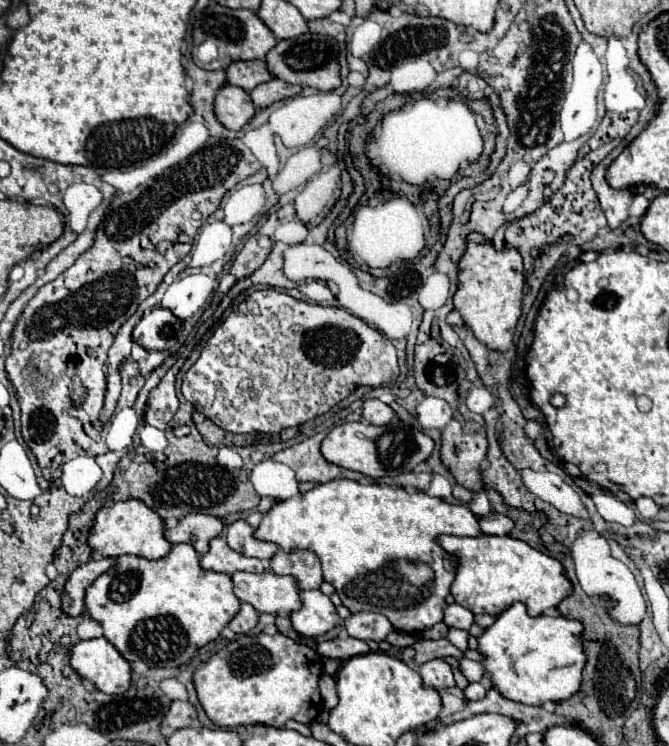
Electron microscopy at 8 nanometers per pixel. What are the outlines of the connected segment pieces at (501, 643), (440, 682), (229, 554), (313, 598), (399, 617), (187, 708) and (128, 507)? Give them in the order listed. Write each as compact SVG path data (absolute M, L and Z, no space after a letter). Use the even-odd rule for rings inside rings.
M521 602L501 612L497 622L479 636L479 652L485 654L483 666L487 674L493 676L493 686L497 686L505 698L529 706L571 698L581 686L587 660L583 650L583 624L579 620L563 616L533 618Z
M433 658L429 662L423 662L419 666L419 674L421 674L425 686L437 688L437 690L445 690L449 686L455 686L451 666L443 658Z
M217 536L211 540L211 548L207 554L201 556L201 566L205 570L215 570L215 572L225 572L225 574L233 574L237 570L245 570L245 572L263 572L263 560L259 558L249 558L243 556L235 550L231 550L227 546L227 540Z
M305 590L301 592L301 600L303 608L291 614L293 628L299 634L315 638L343 624L343 618L337 614L337 608L333 606L331 598L325 596L321 590Z
M331 480L325 484L315 486L309 492L297 494L289 500L277 502L259 524L255 536L259 540L275 542L285 552L291 550L311 550L317 554L323 566L325 582L333 584L337 594L341 596L343 604L351 612L379 612L389 618L395 630L413 634L431 628L433 624L443 620L443 612L449 604L451 584L455 580L457 562L453 554L447 554L439 544L439 534L453 534L453 536L481 536L479 518L465 506L465 504L449 504L441 498L429 496L427 492L407 492L397 486L387 484L359 484L353 480ZM399 560L423 562L435 570L435 594L419 594L407 592L399 578Z
M173 702L163 720L163 726L171 728L187 728L195 724L197 724L197 708L191 702Z
M129 498L123 502L113 502L111 506L103 506L97 512L97 520L91 526L89 546L95 552L111 558L117 558L121 554L137 554L149 560L157 560L161 556L167 556L173 544L165 538L165 524L161 516L145 502L139 502L139 498Z

